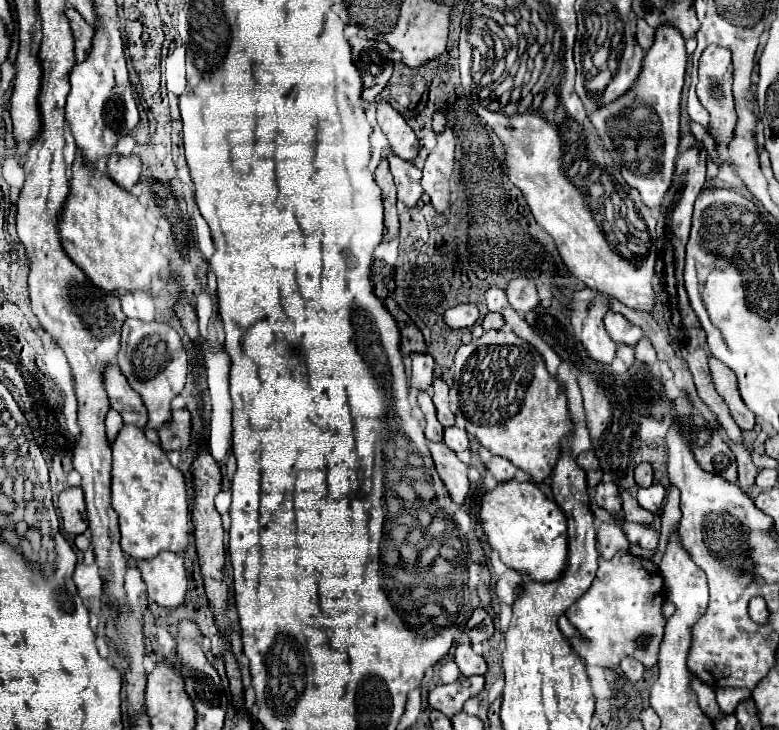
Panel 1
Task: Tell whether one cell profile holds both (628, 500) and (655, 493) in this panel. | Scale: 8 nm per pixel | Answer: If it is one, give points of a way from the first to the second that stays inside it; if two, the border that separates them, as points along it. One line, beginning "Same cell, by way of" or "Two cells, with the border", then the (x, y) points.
Two cells, with the border (636, 498), (637, 502), (640, 504), (640, 507), (646, 508), (649, 512), (652, 512), (655, 515)

